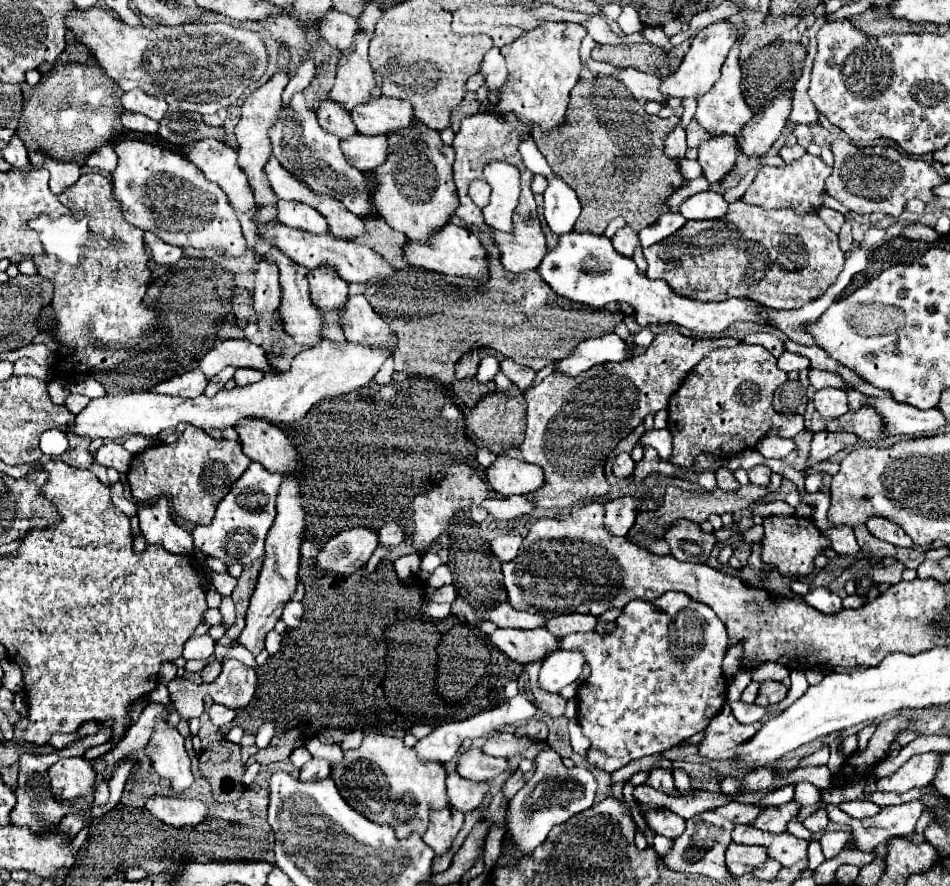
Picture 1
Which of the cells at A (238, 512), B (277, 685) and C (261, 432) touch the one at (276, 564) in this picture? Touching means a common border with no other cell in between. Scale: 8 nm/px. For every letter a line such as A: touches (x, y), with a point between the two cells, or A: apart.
A: touches (274, 518)
B: touches (298, 570)
C: touches (290, 474)

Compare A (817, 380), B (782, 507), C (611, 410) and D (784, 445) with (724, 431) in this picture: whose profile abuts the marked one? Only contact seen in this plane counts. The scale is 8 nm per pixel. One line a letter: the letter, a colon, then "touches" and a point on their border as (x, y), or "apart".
A: apart
B: apart
C: touches (695, 365)
D: touches (784, 437)

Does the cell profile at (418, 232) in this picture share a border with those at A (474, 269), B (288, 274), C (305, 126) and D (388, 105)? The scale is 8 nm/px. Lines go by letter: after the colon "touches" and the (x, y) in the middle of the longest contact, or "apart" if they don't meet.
A: touches (431, 233)
B: apart
C: touches (372, 203)
D: touches (400, 128)

